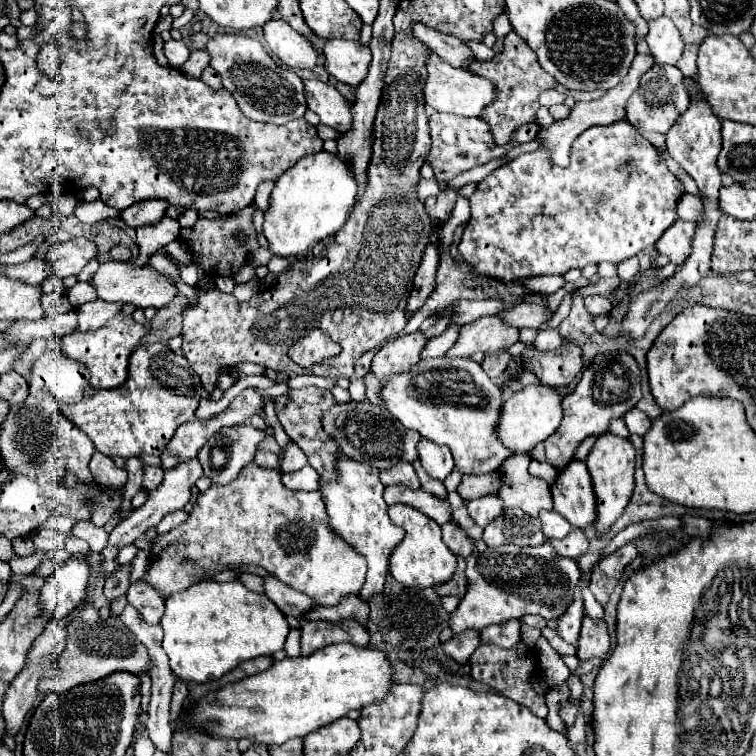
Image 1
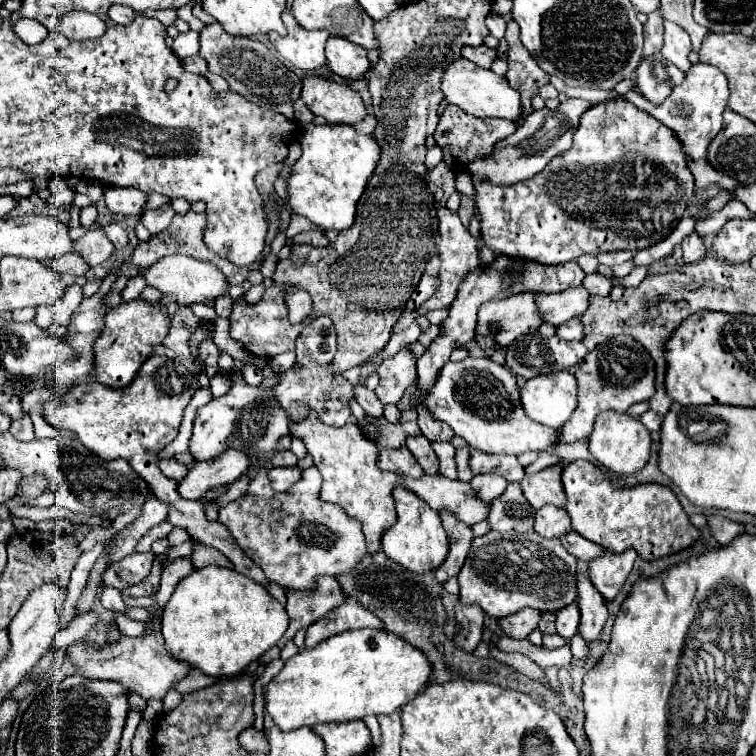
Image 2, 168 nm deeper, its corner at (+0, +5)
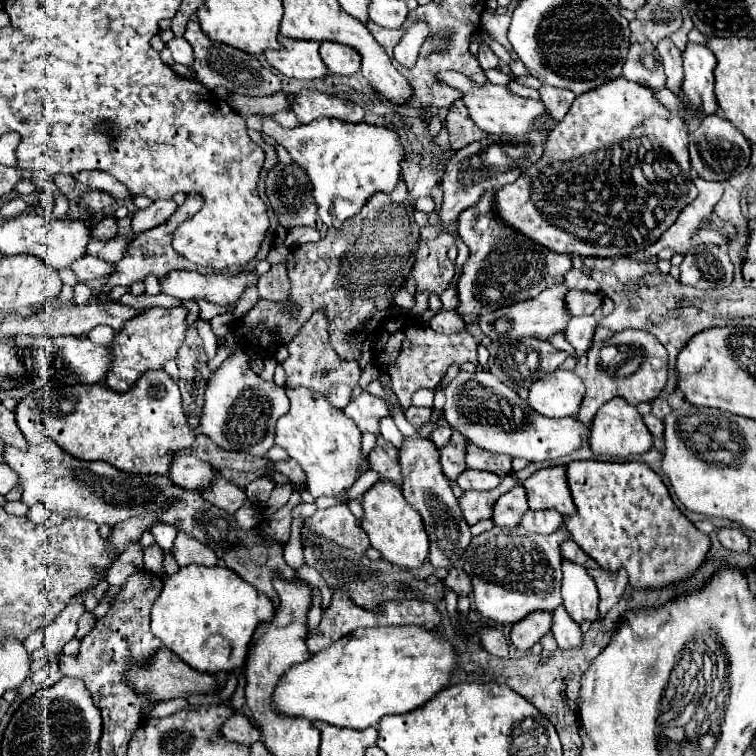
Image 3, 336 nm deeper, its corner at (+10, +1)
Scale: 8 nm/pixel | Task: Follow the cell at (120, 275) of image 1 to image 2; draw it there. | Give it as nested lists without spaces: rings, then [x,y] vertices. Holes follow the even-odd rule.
[[[173,254],[167,256],[163,260],[159,260],[157,264],[153,264],[151,268],[141,272],[147,280],[147,286],[153,286],[157,290],[161,290],[163,294],[175,296],[177,302],[181,304],[195,304],[195,302],[209,302],[209,300],[217,300],[219,296],[223,296],[229,290],[229,282],[225,278],[223,272],[219,272],[217,266],[213,266],[211,262],[199,262],[191,256],[183,256],[183,254]]]

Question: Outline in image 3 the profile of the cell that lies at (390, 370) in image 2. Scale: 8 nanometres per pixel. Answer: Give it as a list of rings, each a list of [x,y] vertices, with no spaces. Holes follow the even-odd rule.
[[[363,390],[355,400],[349,402],[345,414],[357,422],[361,432],[379,434],[379,420],[389,414],[389,408],[387,400]]]

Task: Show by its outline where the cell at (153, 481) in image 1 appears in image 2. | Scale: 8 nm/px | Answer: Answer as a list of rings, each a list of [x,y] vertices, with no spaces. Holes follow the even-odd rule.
[[[163,458],[163,460],[159,462],[159,468],[163,470],[165,476],[169,476],[169,478],[173,478],[173,480],[177,480],[177,482],[181,482],[181,480],[187,476],[187,472],[189,472],[189,466],[177,462],[175,458]]]

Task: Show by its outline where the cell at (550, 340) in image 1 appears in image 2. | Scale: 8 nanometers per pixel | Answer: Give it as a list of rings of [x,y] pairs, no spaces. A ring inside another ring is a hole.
[[[579,318],[567,320],[565,324],[561,324],[557,328],[557,336],[561,336],[563,340],[583,340],[585,332],[583,332],[583,322]]]

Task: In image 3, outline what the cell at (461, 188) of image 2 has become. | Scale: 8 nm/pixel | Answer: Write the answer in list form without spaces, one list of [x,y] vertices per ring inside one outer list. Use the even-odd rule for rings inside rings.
[[[493,192],[485,194],[475,206],[465,208],[457,218],[459,236],[469,246],[469,258],[457,278],[459,304],[455,312],[463,320],[471,320],[477,314],[487,312],[487,304],[493,304],[493,310],[497,310],[535,298],[541,290],[563,284],[563,276],[571,268],[571,256],[545,252],[545,248],[525,240],[525,236],[509,232],[505,224],[497,224],[497,220],[493,220],[493,212],[489,212],[489,208],[493,208]]]

